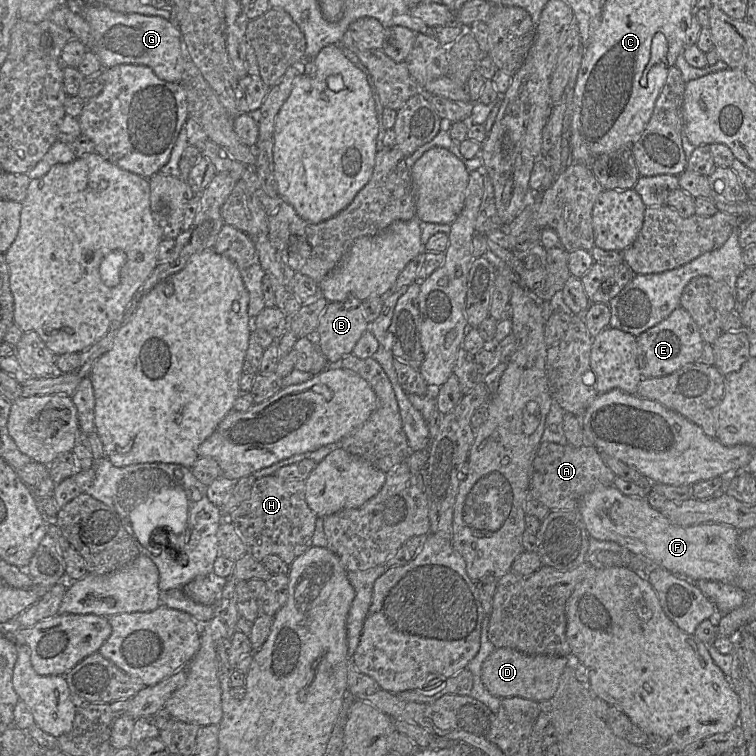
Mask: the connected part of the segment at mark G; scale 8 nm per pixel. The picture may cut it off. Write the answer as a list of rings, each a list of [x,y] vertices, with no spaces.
[[[83,4],[80,6],[80,12],[91,27],[93,46],[89,51],[98,56],[103,69],[121,64],[145,65],[150,67],[161,80],[180,83],[185,68],[186,51],[183,46],[181,32],[173,22],[159,16],[115,12],[105,5]]]

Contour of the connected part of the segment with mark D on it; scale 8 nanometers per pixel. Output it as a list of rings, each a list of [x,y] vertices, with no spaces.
[[[498,648],[484,661],[481,680],[488,692],[500,699],[521,697],[549,701],[555,694],[564,668],[571,663],[570,656],[526,655],[511,648]]]

